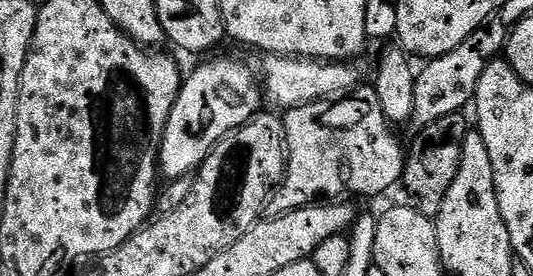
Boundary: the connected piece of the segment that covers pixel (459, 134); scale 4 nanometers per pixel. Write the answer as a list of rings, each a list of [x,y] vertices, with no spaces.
[[[464,114],[439,117],[431,125],[420,128],[416,132],[417,140],[413,148],[408,148],[405,156],[405,174],[403,188],[410,195],[412,206],[430,217],[436,217],[439,209],[443,209],[443,201],[447,197],[447,189],[451,189],[451,181],[455,181],[455,173],[459,173],[461,160],[461,142],[471,130],[471,123],[465,120]]]

